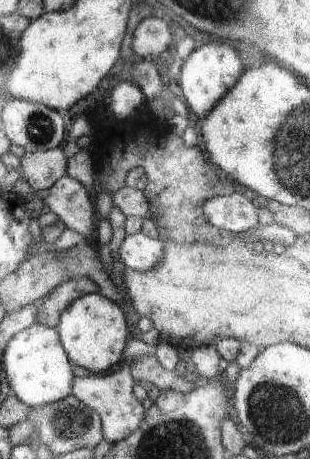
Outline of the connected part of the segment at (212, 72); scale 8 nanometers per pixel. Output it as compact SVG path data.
M204 42L202 46L194 48L190 52L190 58L183 62L177 84L182 89L187 108L198 118L206 118L212 112L212 108L226 96L226 92L238 84L242 74L244 74L244 66L230 46L219 42L216 44Z

